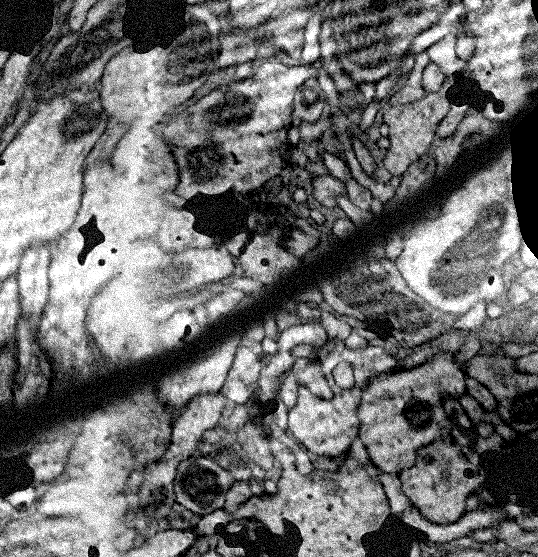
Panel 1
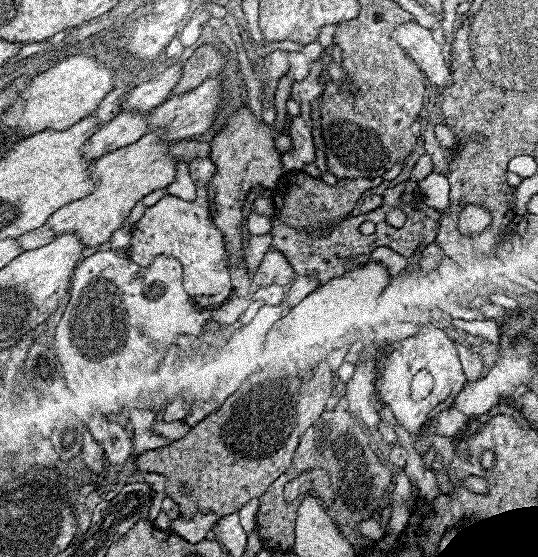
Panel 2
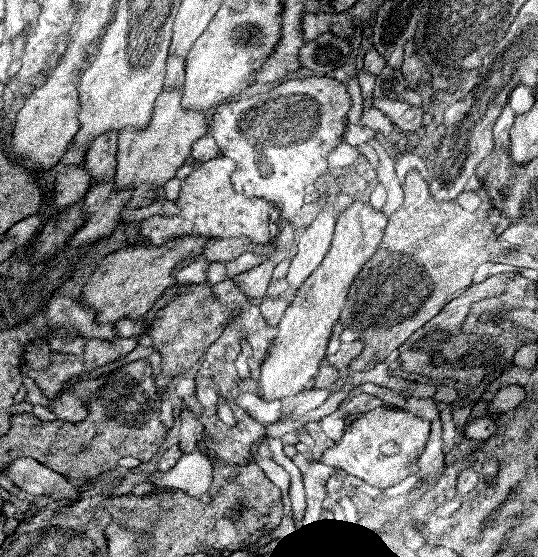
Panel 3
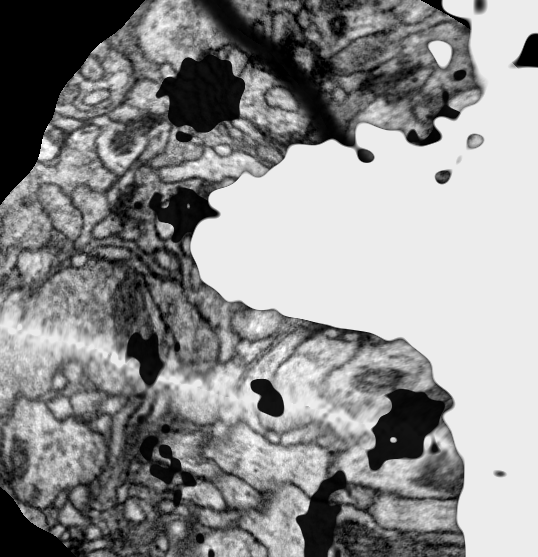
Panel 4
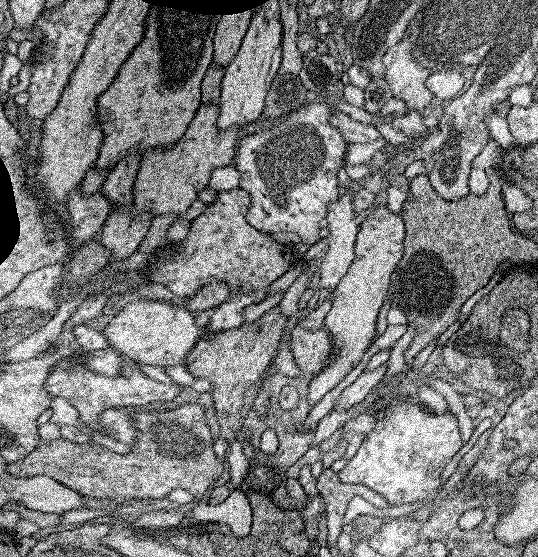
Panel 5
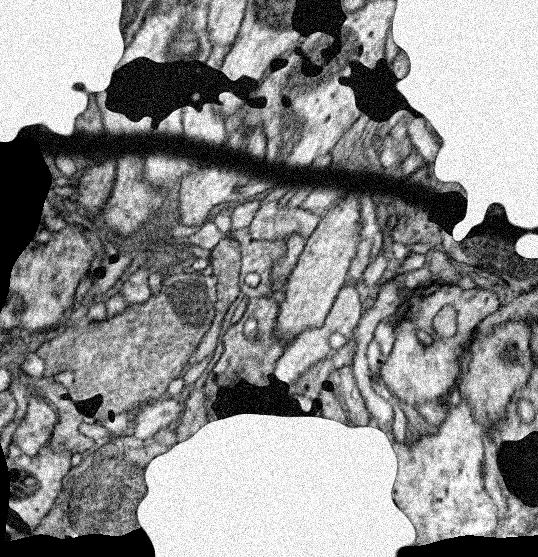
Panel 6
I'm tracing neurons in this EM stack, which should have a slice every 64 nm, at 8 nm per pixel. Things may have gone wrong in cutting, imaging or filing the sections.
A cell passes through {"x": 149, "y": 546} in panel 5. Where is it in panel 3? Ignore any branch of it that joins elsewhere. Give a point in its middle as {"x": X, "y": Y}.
{"x": 125, "y": 547}

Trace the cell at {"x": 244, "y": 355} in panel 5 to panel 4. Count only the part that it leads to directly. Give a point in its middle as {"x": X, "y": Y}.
{"x": 194, "y": 344}

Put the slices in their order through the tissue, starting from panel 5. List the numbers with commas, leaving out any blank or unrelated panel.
5, 3, 2, 4, 6, 1

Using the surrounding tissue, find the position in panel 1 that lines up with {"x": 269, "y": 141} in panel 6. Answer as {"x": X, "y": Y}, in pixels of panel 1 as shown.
{"x": 176, "y": 168}

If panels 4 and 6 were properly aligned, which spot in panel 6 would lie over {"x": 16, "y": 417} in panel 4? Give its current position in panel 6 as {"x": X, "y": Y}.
{"x": 49, "y": 334}

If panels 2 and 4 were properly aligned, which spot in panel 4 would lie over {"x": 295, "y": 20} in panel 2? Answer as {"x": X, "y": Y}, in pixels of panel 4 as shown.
{"x": 71, "y": 437}

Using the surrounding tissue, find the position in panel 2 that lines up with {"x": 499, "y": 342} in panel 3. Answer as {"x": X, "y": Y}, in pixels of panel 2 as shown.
{"x": 343, "y": 508}

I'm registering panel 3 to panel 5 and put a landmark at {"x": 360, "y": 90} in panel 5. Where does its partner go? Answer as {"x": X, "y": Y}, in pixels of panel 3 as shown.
{"x": 374, "y": 73}

